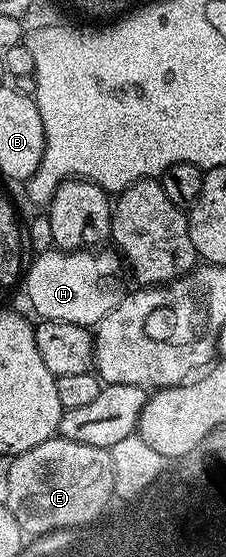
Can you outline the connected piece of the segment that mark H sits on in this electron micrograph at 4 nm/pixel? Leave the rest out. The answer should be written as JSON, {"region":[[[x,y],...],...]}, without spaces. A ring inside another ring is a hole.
{"region":[[[52,250],[36,255],[35,261],[26,265],[27,300],[39,320],[94,326],[101,322],[101,318],[105,318],[105,314],[116,308],[125,295],[121,256],[115,250],[99,251],[103,250]]]}

